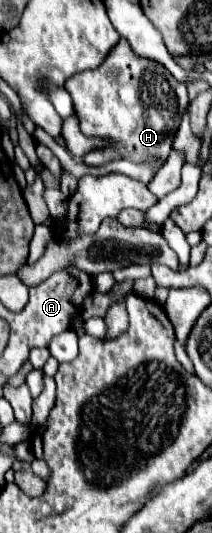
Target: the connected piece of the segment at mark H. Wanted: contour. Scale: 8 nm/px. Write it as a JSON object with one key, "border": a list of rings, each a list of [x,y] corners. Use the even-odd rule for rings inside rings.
{"border":[[[120,38],[98,68],[74,74],[66,80],[64,88],[74,100],[82,132],[86,136],[108,140],[106,148],[84,156],[88,166],[104,166],[112,158],[126,158],[138,164],[168,158],[188,106],[186,86],[178,82],[162,64],[136,56],[126,38]]]}

